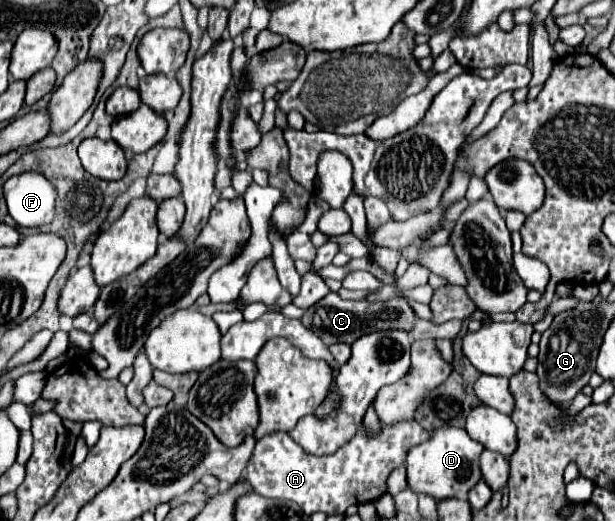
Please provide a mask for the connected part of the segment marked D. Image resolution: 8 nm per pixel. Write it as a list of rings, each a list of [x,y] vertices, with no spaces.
[[[436,428],[432,432],[432,436],[410,448],[408,452],[408,486],[414,492],[422,492],[428,494],[436,500],[444,500],[444,498],[452,498],[458,496],[460,492],[468,492],[480,478],[480,452],[484,450],[484,446],[476,440],[472,440],[464,428]]]

